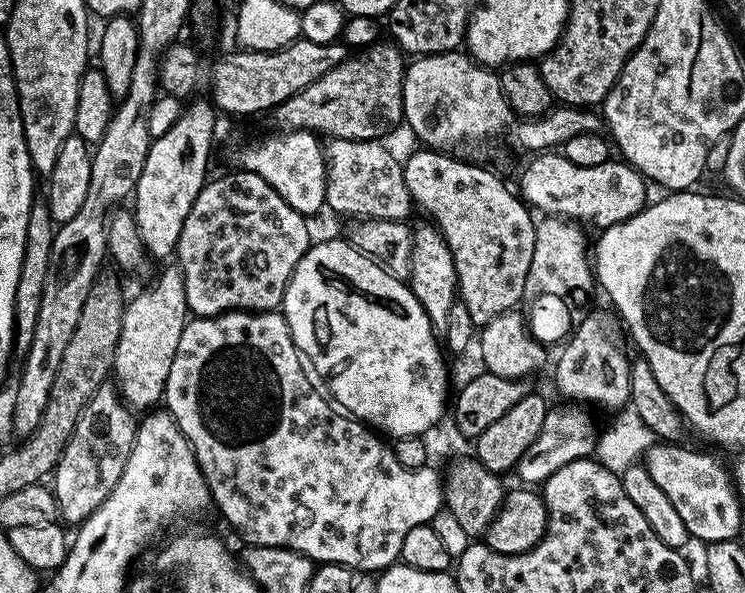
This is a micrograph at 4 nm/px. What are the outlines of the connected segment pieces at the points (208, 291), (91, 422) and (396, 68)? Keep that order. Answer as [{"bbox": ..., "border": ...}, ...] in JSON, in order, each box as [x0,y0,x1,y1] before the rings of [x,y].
[{"bbox":[174,170,309,317],"border":[[[237,170],[229,176],[209,179],[198,194],[174,253],[184,276],[186,302],[193,317],[220,316],[223,312],[271,312],[284,303],[290,278],[301,258],[308,253],[309,221],[295,212],[258,174]]]},{"bbox":[50,382,138,526],"border":[[[108,382],[100,385],[82,410],[68,444],[62,450],[62,458],[50,476],[58,516],[65,525],[79,526],[91,512],[102,506],[110,490],[118,486],[118,478],[122,478],[122,470],[126,470],[130,450],[136,441],[138,420],[132,416],[135,416],[133,409],[124,403],[119,391]]]},{"bbox":[274,42,405,140],"border":[[[377,42],[371,48],[343,60],[334,70],[322,74],[298,94],[286,98],[274,110],[274,117],[284,130],[303,130],[328,138],[380,140],[387,132],[401,127],[404,118],[405,53],[395,43]]]}]

